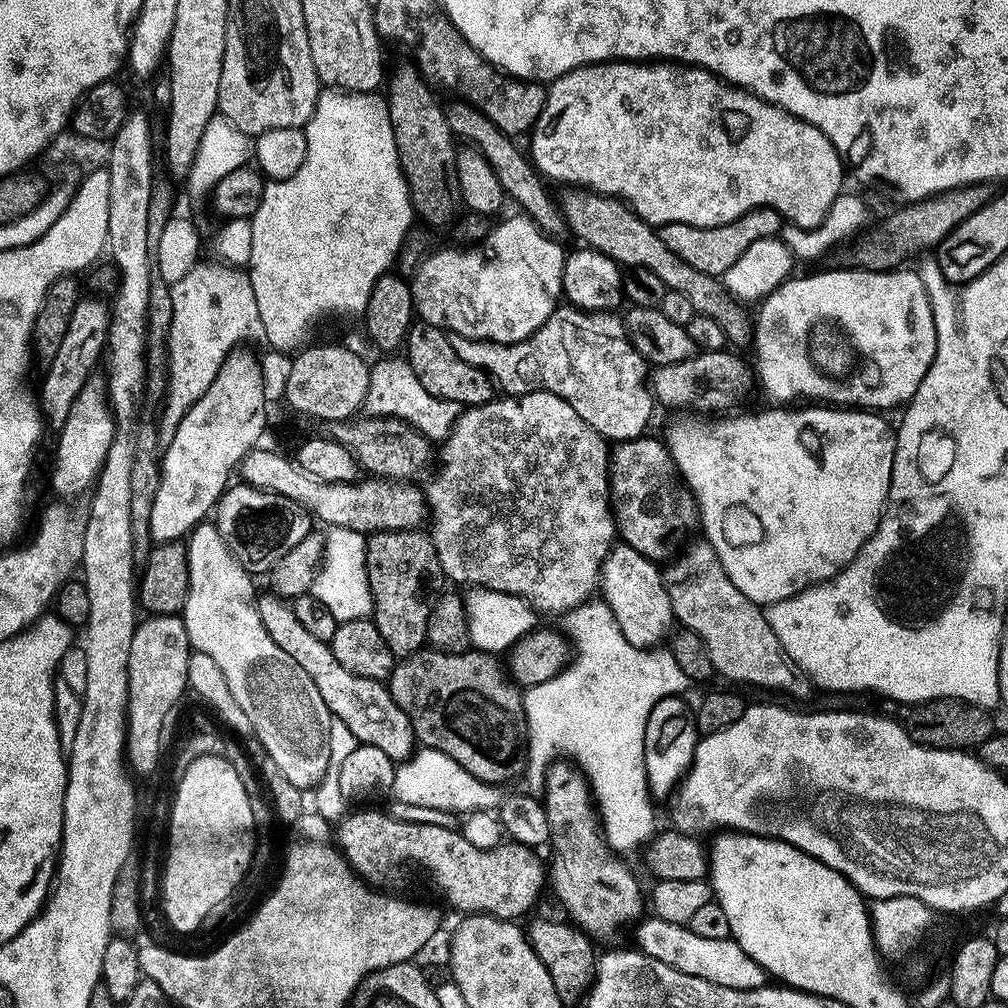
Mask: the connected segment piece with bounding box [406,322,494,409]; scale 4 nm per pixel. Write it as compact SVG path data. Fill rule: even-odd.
M423 322L413 323L406 339L406 359L408 365L418 374L418 382L426 386L434 398L445 400L451 404L459 404L465 409L478 408L493 399L494 384L487 372L471 368L454 350L448 341L449 333L442 328L435 328L432 324Z

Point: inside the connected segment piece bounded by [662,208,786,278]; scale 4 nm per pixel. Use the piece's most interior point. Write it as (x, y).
(712, 251)

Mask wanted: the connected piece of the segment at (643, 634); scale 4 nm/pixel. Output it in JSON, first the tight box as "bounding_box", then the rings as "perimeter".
{"bounding_box":[602,546,677,650],"perimeter":[[[616,546],[602,573],[603,599],[614,614],[624,637],[639,648],[652,650],[660,646],[664,639],[667,641],[673,635],[672,624],[677,623],[676,611],[672,608],[672,594],[669,585],[664,585],[664,576],[660,571],[657,565],[632,548]]]}

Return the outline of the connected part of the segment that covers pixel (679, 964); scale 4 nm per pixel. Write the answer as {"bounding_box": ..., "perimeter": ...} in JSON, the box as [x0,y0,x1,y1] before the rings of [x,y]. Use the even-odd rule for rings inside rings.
{"bounding_box":[638,918,770,992],"perimeter":[[[655,918],[646,920],[639,925],[641,928],[638,932],[638,940],[640,942],[638,948],[639,951],[644,952],[650,958],[654,958],[682,974],[690,974],[694,978],[702,978],[706,982],[716,984],[719,988],[733,988],[739,992],[753,992],[755,988],[765,987],[769,983],[770,977],[768,973],[764,971],[762,966],[758,966],[758,962],[754,962],[754,958],[750,958],[750,954],[746,954],[746,950],[742,950],[742,946],[738,946],[735,940],[713,942],[707,938],[698,938],[696,934],[683,924],[671,924],[665,920]]]}

